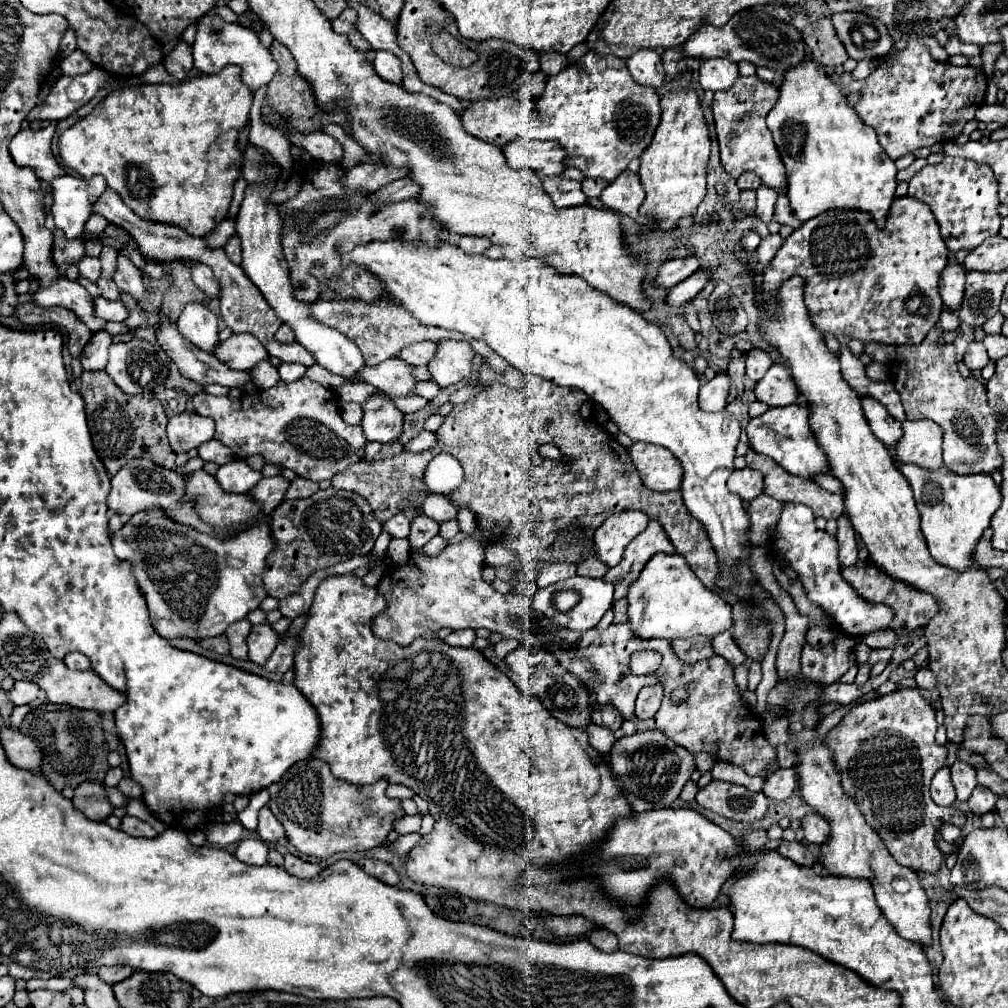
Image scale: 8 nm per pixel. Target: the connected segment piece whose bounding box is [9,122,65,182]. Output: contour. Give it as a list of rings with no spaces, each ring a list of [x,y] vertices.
[[[51,122],[47,128],[41,130],[21,130],[9,144],[9,152],[17,166],[31,168],[37,178],[51,182],[57,176],[63,176],[65,170],[53,156],[51,142],[57,130],[57,122]]]

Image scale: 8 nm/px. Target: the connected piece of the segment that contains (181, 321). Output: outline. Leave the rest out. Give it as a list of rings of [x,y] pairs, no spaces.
[[[199,302],[187,304],[181,316],[177,318],[177,328],[189,342],[193,342],[201,350],[213,352],[215,344],[219,342],[217,316],[205,304],[199,304]]]

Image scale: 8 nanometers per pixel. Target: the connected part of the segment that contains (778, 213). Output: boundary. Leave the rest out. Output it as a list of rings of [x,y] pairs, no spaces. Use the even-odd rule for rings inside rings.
[[[779,194],[779,198],[777,198],[773,220],[779,222],[781,226],[791,226],[791,228],[799,228],[799,226],[801,226],[801,222],[799,222],[799,220],[795,218],[795,214],[791,212],[791,206],[787,204],[787,196],[785,196],[785,194]]]

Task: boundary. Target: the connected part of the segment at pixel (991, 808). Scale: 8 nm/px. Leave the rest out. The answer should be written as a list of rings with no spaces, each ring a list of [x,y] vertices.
[[[977,786],[967,804],[975,816],[981,816],[987,812],[995,812],[995,802],[997,802],[997,794],[993,794],[985,786]]]

